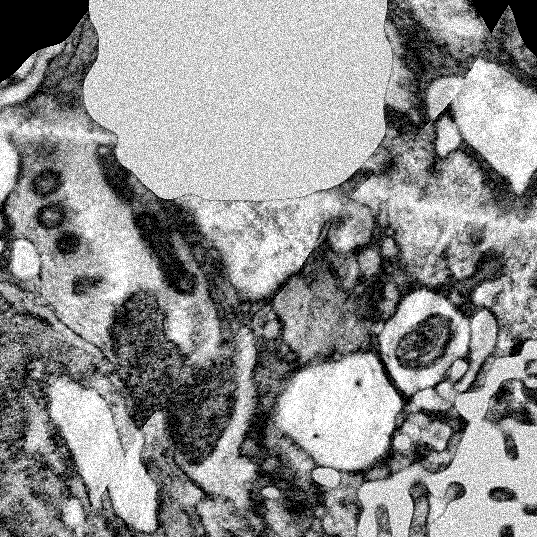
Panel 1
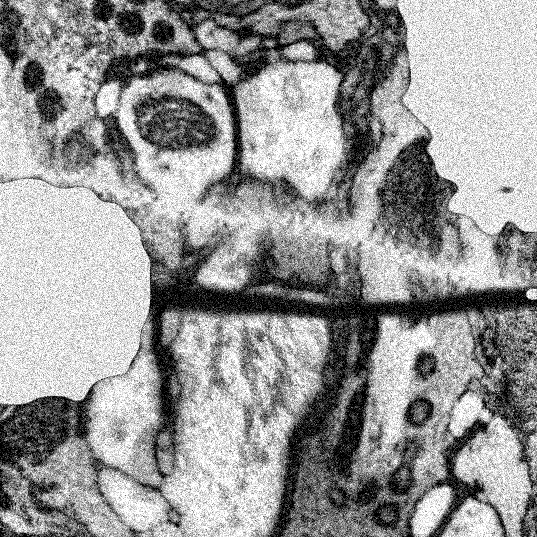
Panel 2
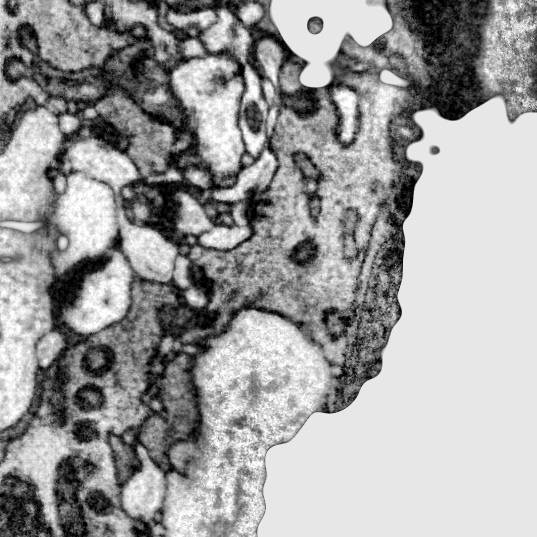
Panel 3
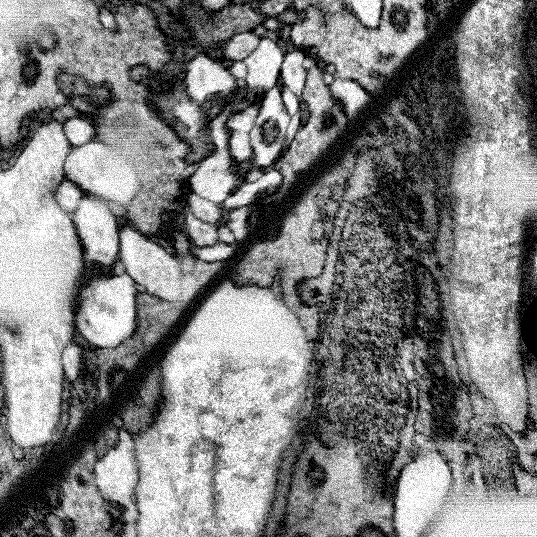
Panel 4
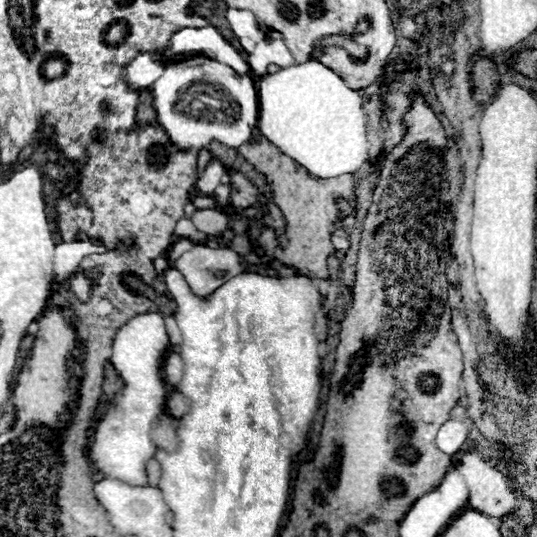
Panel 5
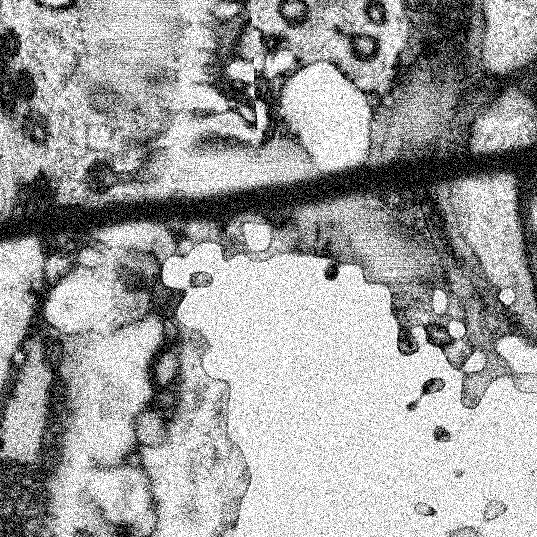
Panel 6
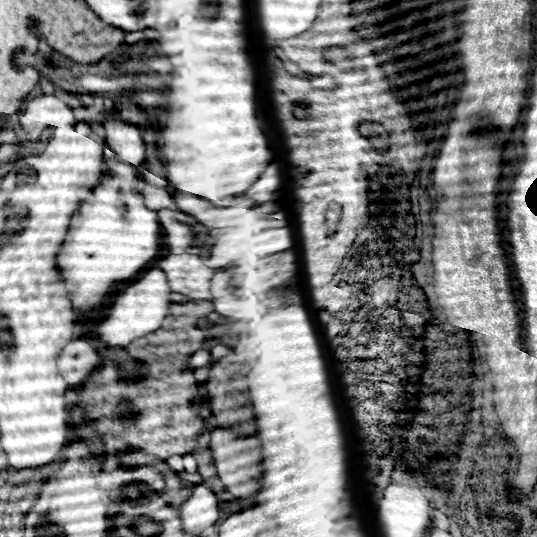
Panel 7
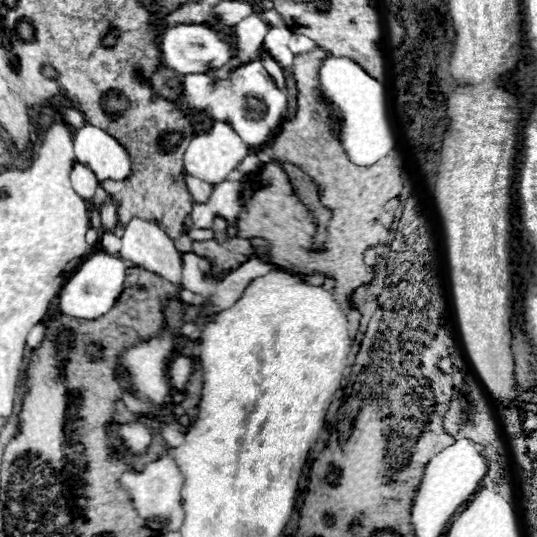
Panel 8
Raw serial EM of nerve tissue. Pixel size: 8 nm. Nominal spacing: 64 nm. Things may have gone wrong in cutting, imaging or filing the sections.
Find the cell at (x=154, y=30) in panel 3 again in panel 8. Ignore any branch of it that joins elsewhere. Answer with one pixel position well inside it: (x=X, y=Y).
(x=192, y=50)

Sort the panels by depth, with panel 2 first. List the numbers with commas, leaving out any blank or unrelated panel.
2, 1, 5, 6, 8, 4, 3, 7

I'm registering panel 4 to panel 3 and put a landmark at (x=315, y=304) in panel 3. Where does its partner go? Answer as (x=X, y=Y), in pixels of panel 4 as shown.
(x=288, y=277)

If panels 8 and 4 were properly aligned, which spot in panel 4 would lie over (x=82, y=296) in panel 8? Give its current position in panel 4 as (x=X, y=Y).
(x=94, y=314)

